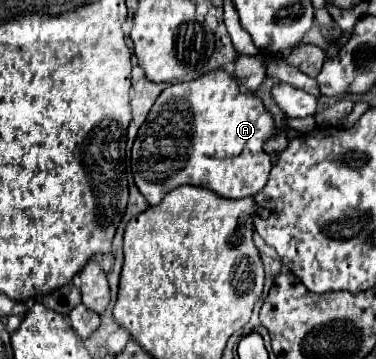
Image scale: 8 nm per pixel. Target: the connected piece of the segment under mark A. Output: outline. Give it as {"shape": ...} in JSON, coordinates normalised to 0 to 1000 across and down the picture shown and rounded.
{"shape":[[[590,189],[548,201],[505,228],[452,234],[410,284],[356,396],[351,412],[356,507],[399,574],[420,568],[452,529],[484,513],[559,524],[596,552],[676,546],[713,507],[713,479],[723,457],[718,435],[702,423],[702,401],[718,384],[729,384],[729,373],[734,373],[729,329],[702,301],[697,279],[676,262],[638,256],[633,228],[622,228],[622,217]]]}

